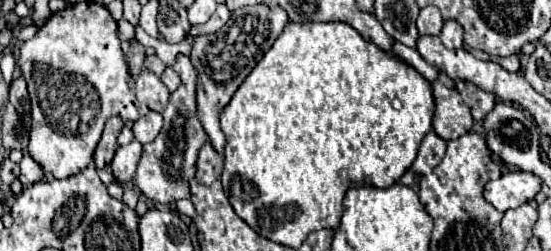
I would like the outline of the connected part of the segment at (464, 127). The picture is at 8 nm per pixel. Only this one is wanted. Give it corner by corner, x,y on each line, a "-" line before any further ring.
438,79
432,81
432,93
434,93
434,119
432,129
436,135
440,135
444,141
458,139
464,133
468,133
474,125
474,119
468,111
468,105
460,99
456,89
448,89

